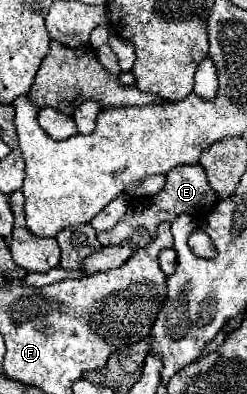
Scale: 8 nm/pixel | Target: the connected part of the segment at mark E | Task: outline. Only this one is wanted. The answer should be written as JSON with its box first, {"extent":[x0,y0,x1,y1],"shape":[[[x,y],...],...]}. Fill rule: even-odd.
{"extent":[98,165,220,247],"shape":[[[180,165],[176,169],[172,169],[168,175],[166,175],[166,187],[154,195],[154,197],[136,197],[130,201],[128,205],[128,211],[126,215],[122,217],[122,221],[106,231],[106,233],[98,233],[98,241],[102,245],[122,245],[122,243],[134,243],[136,247],[144,247],[150,243],[150,239],[156,237],[156,227],[162,223],[162,221],[168,221],[172,223],[176,217],[180,215],[190,215],[198,225],[204,225],[208,213],[216,207],[216,203],[220,201],[216,197],[216,191],[208,185],[208,179],[206,179],[206,173],[200,165]],[[136,227],[146,227],[148,233],[150,233],[150,239],[148,237],[138,237],[136,235]]]}

